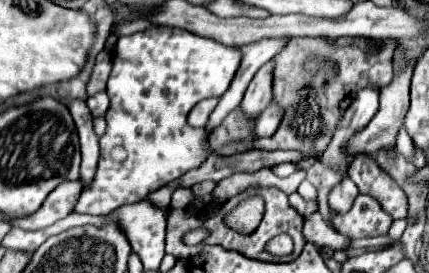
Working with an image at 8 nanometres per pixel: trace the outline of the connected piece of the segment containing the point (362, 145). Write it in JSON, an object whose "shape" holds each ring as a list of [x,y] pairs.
{"shape":[[[411,66],[403,68],[393,82],[381,90],[379,96],[379,112],[375,118],[349,140],[349,152],[377,152],[377,150],[393,150],[397,132],[403,126],[403,118],[409,108],[409,82],[411,82]]]}

